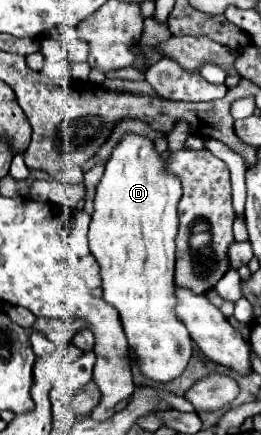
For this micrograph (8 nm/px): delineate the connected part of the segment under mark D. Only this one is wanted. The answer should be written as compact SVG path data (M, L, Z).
M126 132L106 162L106 172L96 186L94 214L90 222L90 252L100 264L104 300L120 312L128 344L138 356L140 370L154 382L170 382L182 374L192 356L192 338L174 312L174 238L178 232L178 202L182 198L180 178L168 170L166 158L148 136Z

